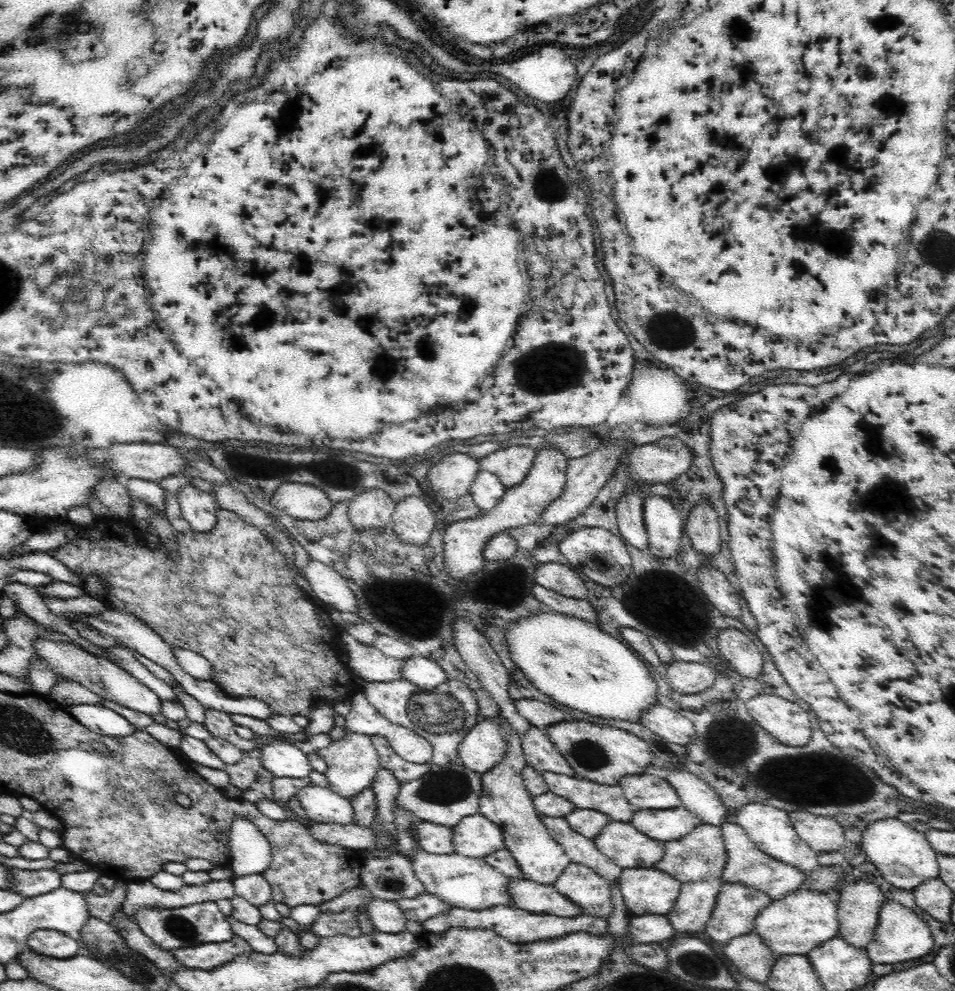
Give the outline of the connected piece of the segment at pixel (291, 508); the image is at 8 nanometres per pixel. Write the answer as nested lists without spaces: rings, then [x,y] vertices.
[[[280,484],[270,504],[298,520],[320,520],[331,512],[331,503],[322,490],[304,484]]]

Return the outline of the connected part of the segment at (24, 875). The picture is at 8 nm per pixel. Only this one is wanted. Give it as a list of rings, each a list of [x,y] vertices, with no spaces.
[[[7,867],[11,872],[11,884],[23,899],[40,896],[62,887],[63,874],[56,869],[40,869],[35,871]]]

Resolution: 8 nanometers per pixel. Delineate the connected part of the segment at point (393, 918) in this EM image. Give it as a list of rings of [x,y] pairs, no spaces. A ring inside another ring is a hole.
[[[373,899],[366,905],[369,919],[378,932],[396,934],[407,929],[408,920],[397,901]]]

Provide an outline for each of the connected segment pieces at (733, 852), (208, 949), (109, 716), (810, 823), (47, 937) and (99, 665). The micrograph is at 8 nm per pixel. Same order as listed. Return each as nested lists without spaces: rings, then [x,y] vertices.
[[[726,820],[721,826],[723,841],[727,848],[727,863],[724,867],[721,879],[724,883],[734,882],[745,884],[757,891],[766,893],[772,900],[781,899],[784,895],[804,888],[803,882],[806,880],[806,873],[799,868],[780,862],[756,848],[750,840],[748,833],[733,820]]]
[[[234,935],[232,940],[225,943],[200,944],[195,948],[172,951],[172,955],[187,969],[212,972],[220,966],[232,964],[234,959],[250,956],[252,952],[254,949],[248,942]]]
[[[99,704],[72,705],[69,713],[82,726],[102,736],[130,736],[136,731],[144,731],[144,727],[136,727],[126,717],[114,710]]]
[[[802,810],[788,812],[788,816],[798,836],[816,853],[840,852],[844,848],[844,830],[836,820]]]
[[[38,928],[30,932],[27,937],[27,946],[40,955],[56,959],[72,958],[81,952],[80,942],[73,940],[63,932]]]
[[[39,638],[33,642],[33,645],[36,651],[35,656],[41,662],[47,662],[47,665],[55,672],[57,680],[70,678],[70,680],[80,682],[84,688],[92,690],[94,694],[98,694],[98,696],[102,696],[106,700],[112,700],[112,702],[116,702],[120,706],[126,706],[130,710],[144,712],[144,714],[150,714],[150,716],[161,714],[163,701],[158,698],[158,695],[154,694],[146,685],[137,681],[132,675],[116,667],[114,663],[106,661],[106,657],[89,654],[75,645],[62,644]]]

